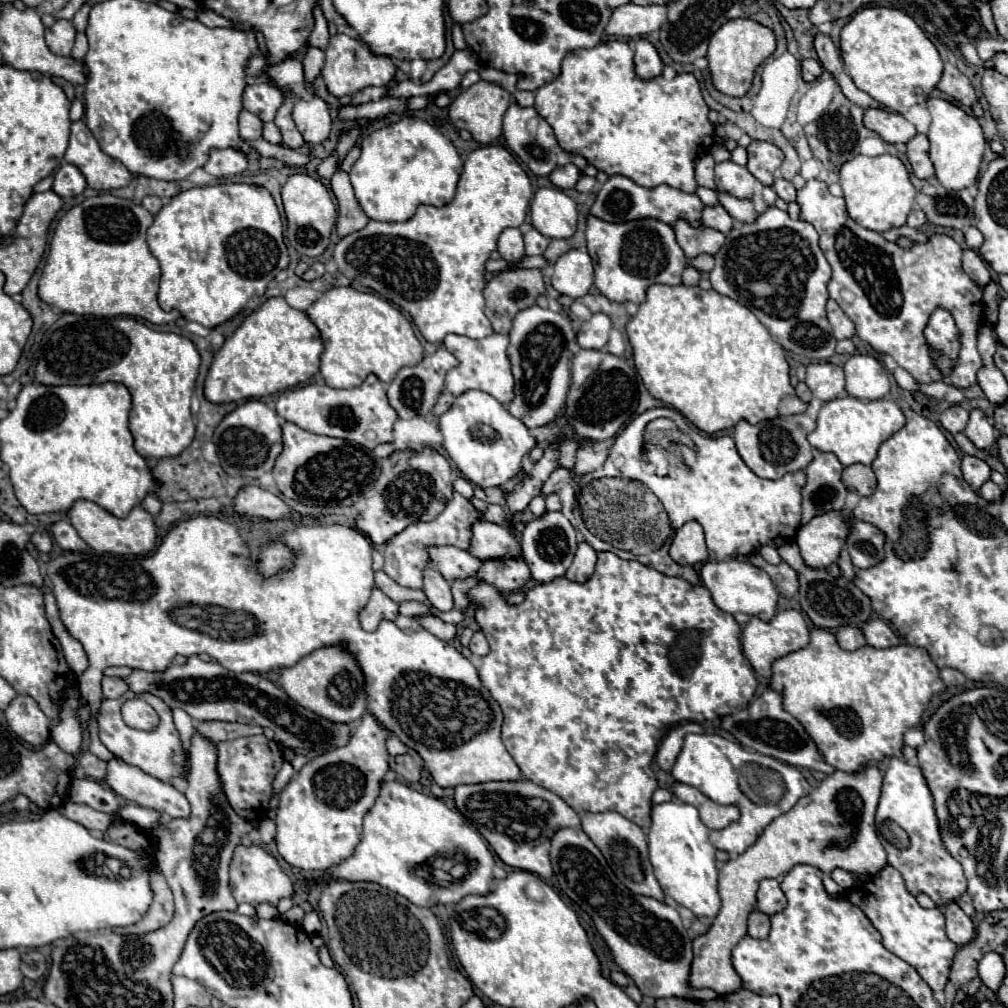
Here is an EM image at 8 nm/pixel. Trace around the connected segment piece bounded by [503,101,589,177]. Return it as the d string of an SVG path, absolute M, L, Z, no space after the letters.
M515 101L509 105L507 109L507 125L503 125L503 137L507 141L507 147L509 151L525 165L529 167L529 171L537 177L547 177L553 169L557 167L563 167L565 163L575 163L579 169L585 169L589 163L585 161L585 157L581 155L571 155L571 153L565 153L557 139L555 139L555 133L553 129L549 127L549 123L533 109L533 107L521 107L517 105Z

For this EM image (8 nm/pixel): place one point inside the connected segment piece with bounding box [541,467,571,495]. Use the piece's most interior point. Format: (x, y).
(559, 477)

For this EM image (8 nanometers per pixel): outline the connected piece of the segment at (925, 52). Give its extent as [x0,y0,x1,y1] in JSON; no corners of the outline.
[841,7,943,115]

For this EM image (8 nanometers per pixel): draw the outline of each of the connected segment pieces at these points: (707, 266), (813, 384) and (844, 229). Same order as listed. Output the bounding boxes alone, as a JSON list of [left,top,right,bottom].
[[689,253,713,273],[805,363,845,401],[797,179,983,389]]

